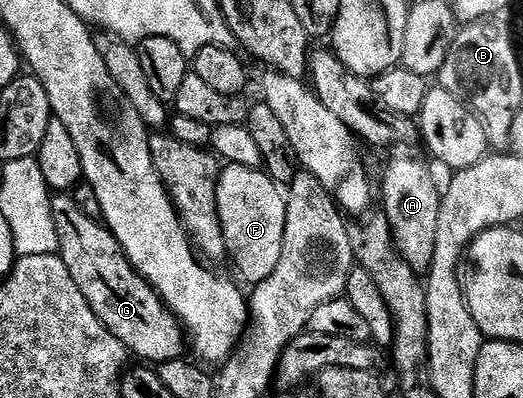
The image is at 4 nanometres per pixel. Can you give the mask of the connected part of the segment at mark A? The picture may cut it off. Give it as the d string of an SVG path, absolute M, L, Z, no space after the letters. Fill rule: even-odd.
M399 151L399 154L387 165L387 175L383 179L382 210L389 219L389 225L395 235L395 246L399 253L413 267L417 274L426 274L433 263L433 251L437 247L437 215L441 215L441 185L435 182L431 169L419 157L410 157L410 152Z

